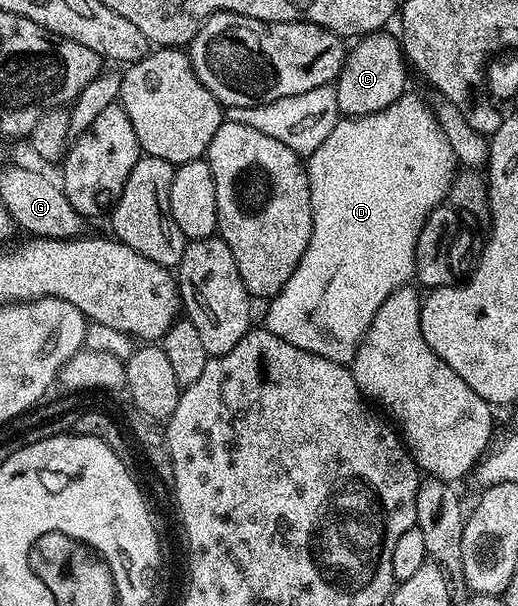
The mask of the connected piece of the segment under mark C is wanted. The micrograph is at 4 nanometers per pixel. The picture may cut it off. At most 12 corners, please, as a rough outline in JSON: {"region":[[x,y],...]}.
{"region":[[369,33],[347,50],[334,82],[344,117],[405,96],[399,40]]}

